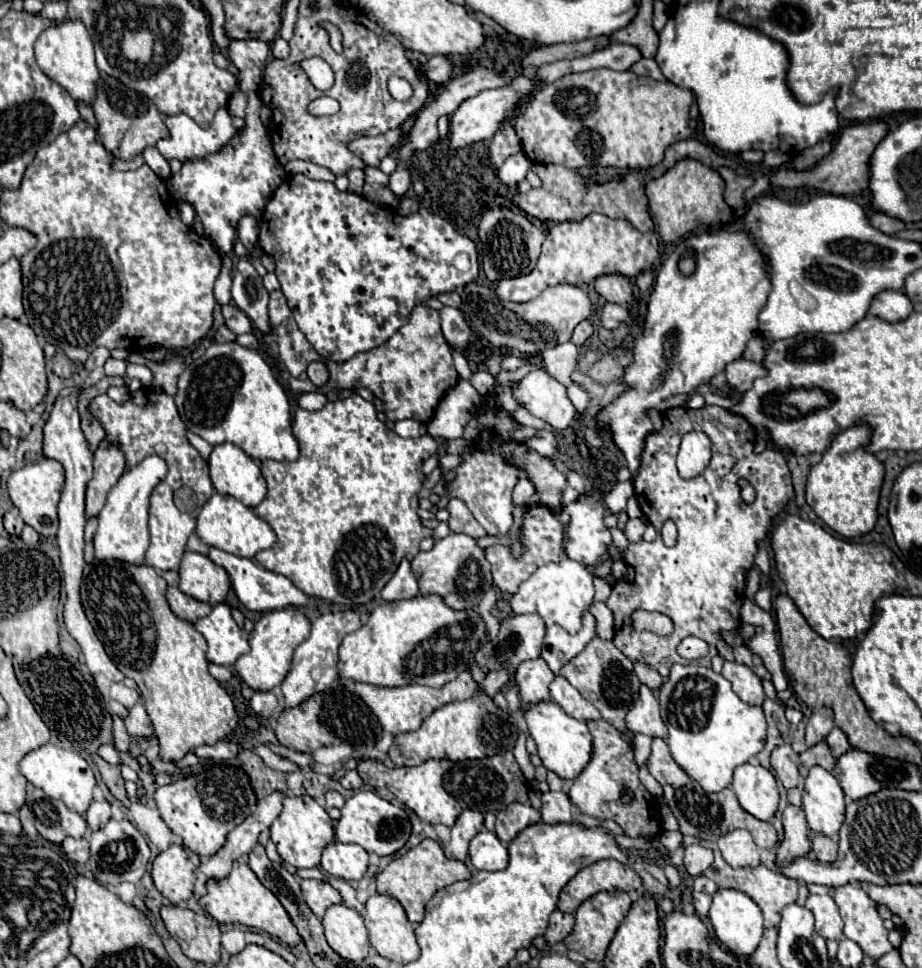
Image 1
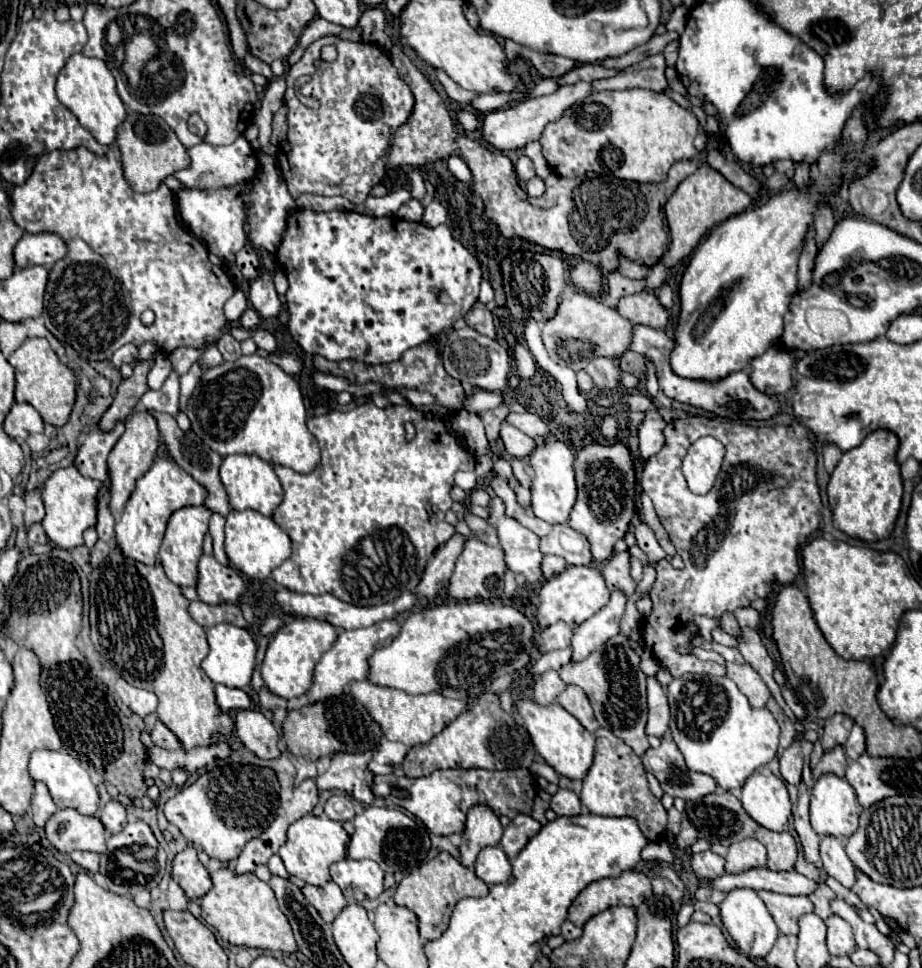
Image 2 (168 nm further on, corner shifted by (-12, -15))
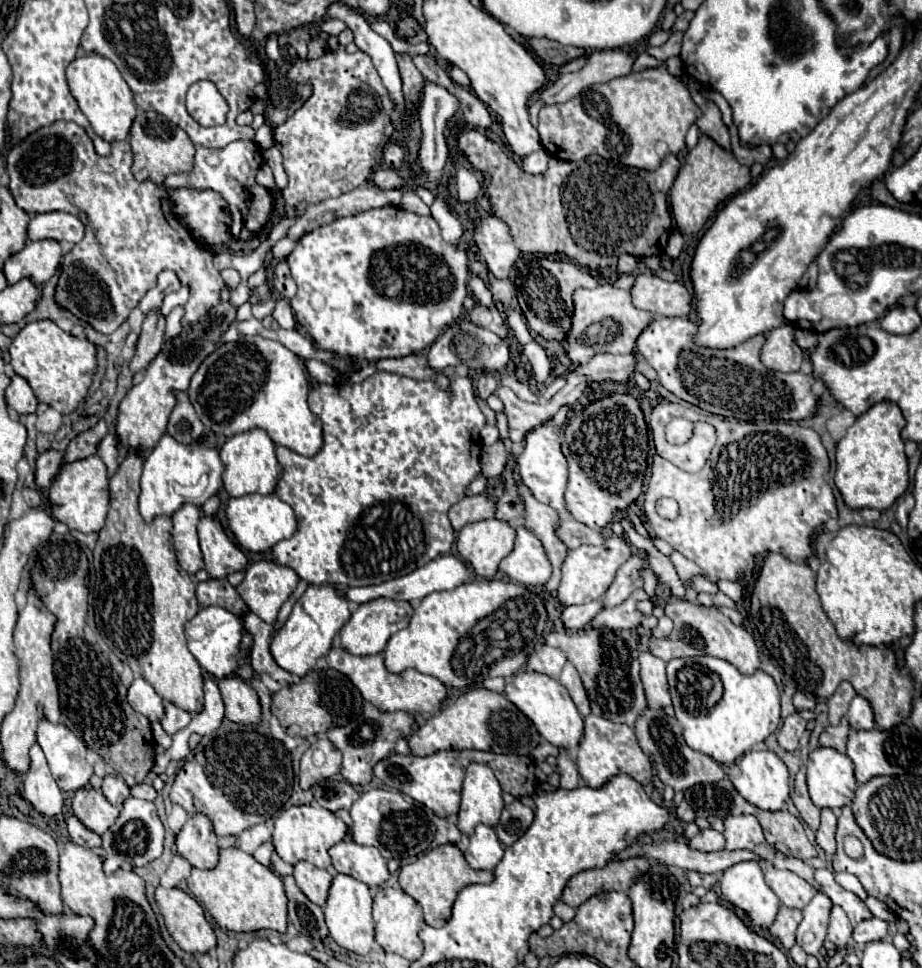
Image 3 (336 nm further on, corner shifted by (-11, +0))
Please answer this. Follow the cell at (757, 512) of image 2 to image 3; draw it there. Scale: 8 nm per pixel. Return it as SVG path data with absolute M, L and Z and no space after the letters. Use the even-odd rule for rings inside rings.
M660 401L656 407L660 417L658 421L664 425L674 417L712 423L718 433L718 443L700 473L686 473L658 455L652 459L652 473L644 495L644 513L652 531L682 533L682 555L694 561L712 583L718 583L720 579L734 583L742 581L744 573L756 567L756 557L766 555L768 551L780 553L796 563L802 563L812 555L812 533L838 513L832 489L824 479L830 469L828 453L814 429L790 421L738 421L734 417L718 417L714 413L704 413L670 401ZM662 497L676 499L680 507L676 519L662 519L656 513L656 501Z

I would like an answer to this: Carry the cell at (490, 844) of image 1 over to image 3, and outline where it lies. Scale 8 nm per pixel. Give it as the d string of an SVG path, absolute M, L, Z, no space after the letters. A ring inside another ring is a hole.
M478 825L474 835L470 837L470 847L464 853L466 861L472 869L486 869L492 871L504 857L504 847L498 841L492 827Z

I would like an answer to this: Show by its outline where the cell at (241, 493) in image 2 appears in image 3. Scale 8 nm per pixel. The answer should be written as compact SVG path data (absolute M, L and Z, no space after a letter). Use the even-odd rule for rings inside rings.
M252 429L248 433L230 437L220 449L220 459L224 463L222 481L224 481L226 491L232 497L242 497L248 493L260 493L260 495L274 493L280 471L278 471L278 461L274 455L274 443L266 431Z

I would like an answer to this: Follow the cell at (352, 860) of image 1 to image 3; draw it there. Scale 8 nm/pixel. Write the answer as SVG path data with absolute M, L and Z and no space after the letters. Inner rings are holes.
M348 837L330 849L330 857L338 873L346 873L366 883L368 887L380 887L390 877L386 859L380 855L378 849L358 845Z

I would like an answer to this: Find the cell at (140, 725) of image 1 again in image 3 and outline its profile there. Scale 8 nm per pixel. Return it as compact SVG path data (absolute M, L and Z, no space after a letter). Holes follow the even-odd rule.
M166 701L166 713L164 713L160 725L164 727L166 733L174 735L176 731L184 729L190 723L190 719L192 719L190 713L186 713L184 709L180 709L180 707L176 707L176 705L172 705L172 703Z

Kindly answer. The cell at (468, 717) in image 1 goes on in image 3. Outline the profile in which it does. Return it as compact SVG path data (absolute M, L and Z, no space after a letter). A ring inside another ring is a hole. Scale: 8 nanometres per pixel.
M484 687L462 693L454 703L446 705L436 717L428 719L418 731L408 737L408 747L412 755L418 757L434 755L442 749L492 749L494 753L530 755L530 751L538 743L540 735L532 721L524 713L520 713L514 703L510 703L502 693L494 693Z

